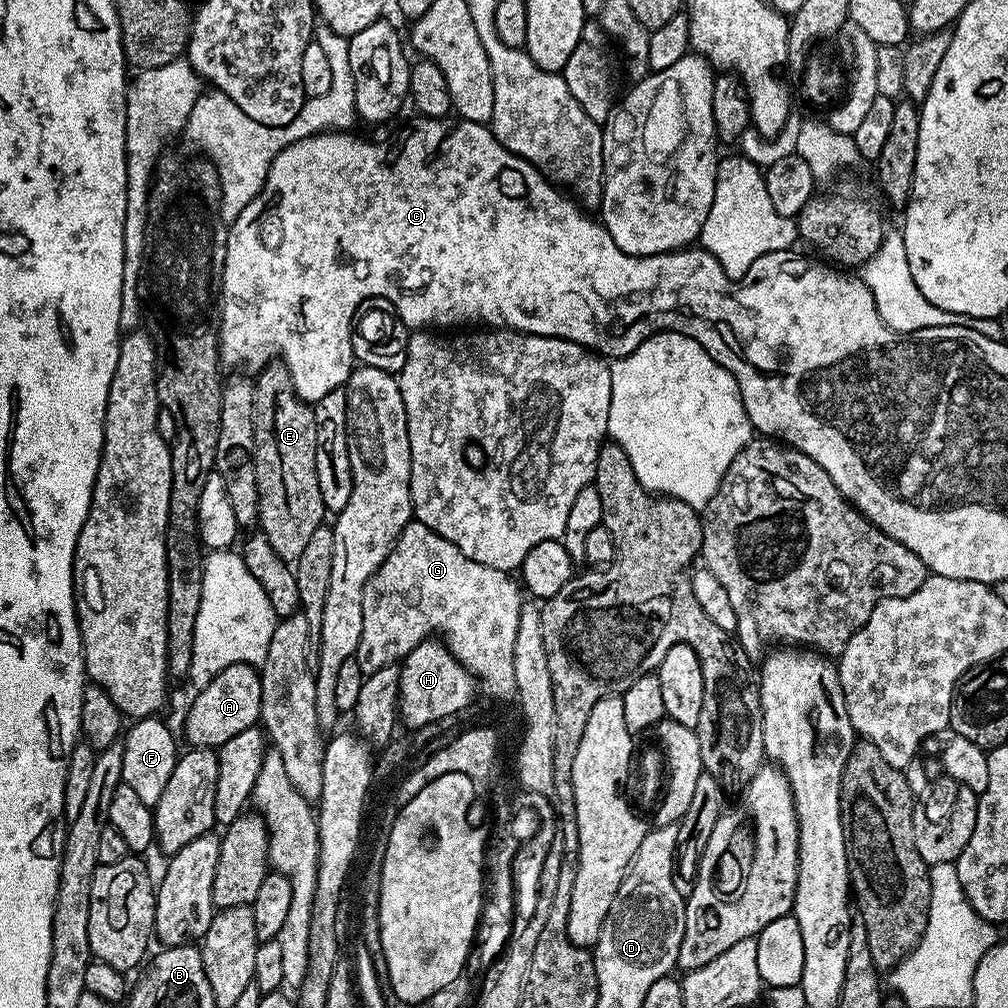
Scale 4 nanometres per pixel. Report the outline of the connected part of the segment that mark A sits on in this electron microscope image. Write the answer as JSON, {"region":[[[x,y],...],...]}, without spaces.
{"region":[[[253,665],[226,666],[226,670],[222,670],[214,682],[210,682],[210,686],[199,689],[195,695],[184,716],[184,736],[191,747],[218,750],[230,742],[234,734],[257,727],[262,706],[262,682],[259,671]]]}

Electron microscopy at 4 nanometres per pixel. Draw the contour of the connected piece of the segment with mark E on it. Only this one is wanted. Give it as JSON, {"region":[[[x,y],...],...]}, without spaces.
{"region":[[[274,359],[259,369],[254,383],[253,462],[256,463],[257,492],[260,499],[258,528],[266,534],[270,546],[274,546],[274,551],[278,553],[278,558],[294,562],[302,554],[302,549],[310,543],[314,530],[325,523],[324,516],[326,517],[316,473],[316,413],[313,405],[296,393],[294,382],[279,359]]]}

